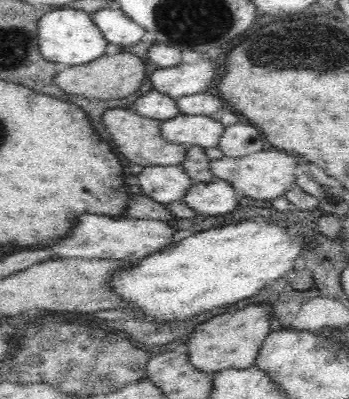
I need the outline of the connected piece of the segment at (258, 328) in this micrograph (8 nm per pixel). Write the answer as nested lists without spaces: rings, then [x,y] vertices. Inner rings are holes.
[[[258,303],[232,314],[217,315],[211,321],[201,323],[193,331],[193,335],[189,335],[185,339],[184,344],[187,345],[186,353],[189,364],[210,375],[221,370],[242,370],[252,366],[263,341],[271,331],[270,318],[267,318],[271,311],[272,306],[269,303]]]

